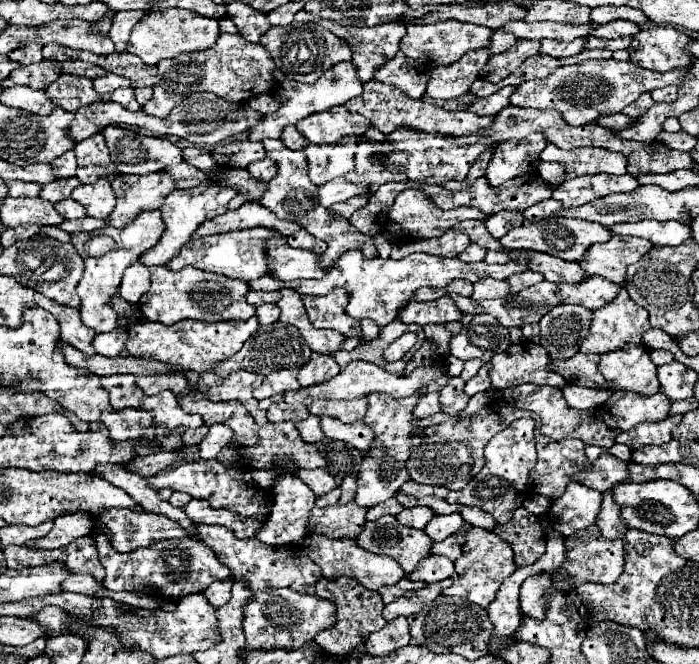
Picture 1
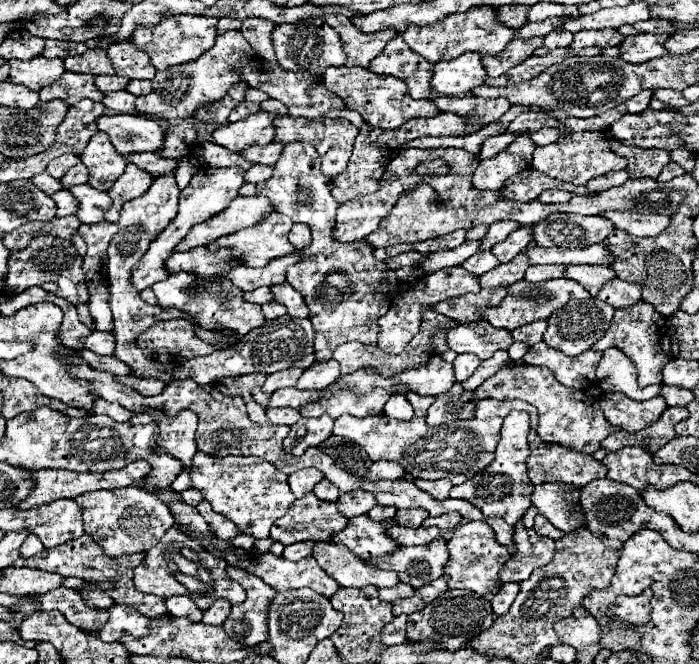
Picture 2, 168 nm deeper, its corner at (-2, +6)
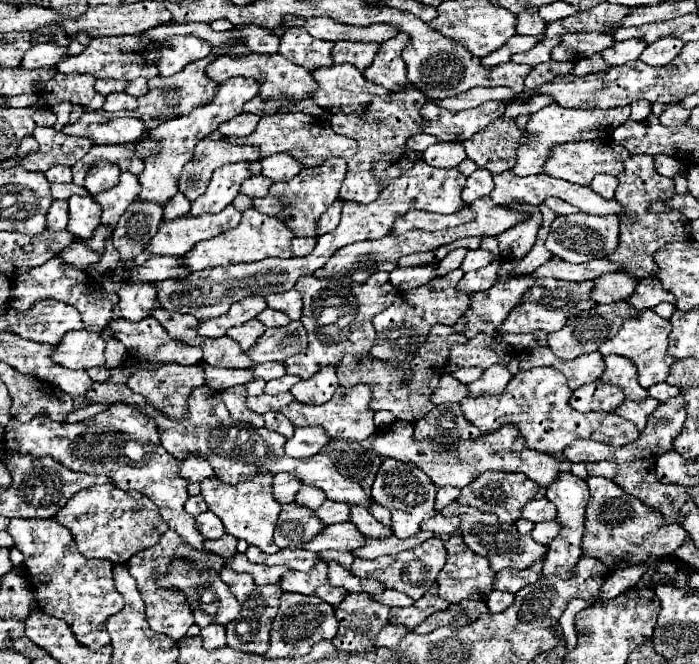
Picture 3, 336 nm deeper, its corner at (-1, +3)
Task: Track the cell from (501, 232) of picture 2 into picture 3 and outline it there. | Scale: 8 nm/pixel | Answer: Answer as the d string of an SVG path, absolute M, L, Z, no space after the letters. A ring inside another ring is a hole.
M477 248L477 250L469 250L463 264L461 264L461 270L463 272L469 272L469 270L477 270L477 268L483 268L487 264L493 262L493 252L487 252L483 248Z

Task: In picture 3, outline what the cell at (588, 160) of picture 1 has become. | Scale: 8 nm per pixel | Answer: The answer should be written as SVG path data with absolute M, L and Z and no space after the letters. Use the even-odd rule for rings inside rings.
M597 138L597 140L581 140L571 144L555 144L551 148L551 156L547 158L547 164L543 168L543 174L549 174L553 178L563 178L567 182L589 186L595 174L621 174L623 172L623 160L629 156L629 152L619 146L611 138Z

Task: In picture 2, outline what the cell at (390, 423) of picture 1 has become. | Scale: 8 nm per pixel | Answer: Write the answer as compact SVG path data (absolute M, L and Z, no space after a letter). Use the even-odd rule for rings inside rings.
M352 491L352 493L344 493L342 499L336 501L336 505L346 519L352 519L368 513L376 505L376 499L368 491Z

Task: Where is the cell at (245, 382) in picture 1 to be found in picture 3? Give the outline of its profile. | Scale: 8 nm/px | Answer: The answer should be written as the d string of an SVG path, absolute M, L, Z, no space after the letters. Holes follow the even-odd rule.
M243 384L223 390L223 402L225 402L227 410L231 412L233 420L245 422L245 424L251 424L251 426L263 426L263 416L251 412L247 408L245 400L247 400L247 386L243 386Z

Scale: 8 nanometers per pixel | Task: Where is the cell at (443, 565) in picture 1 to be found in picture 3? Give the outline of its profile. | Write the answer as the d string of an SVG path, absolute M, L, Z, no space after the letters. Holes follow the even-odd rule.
M433 536L429 540L425 540L421 546L399 552L399 554L391 554L391 556L381 556L375 560L353 560L351 564L351 572L355 572L355 576L359 578L373 578L383 582L387 588L405 592L407 596L411 596L413 600L419 600L437 580L437 574L441 572L443 564L445 564L445 544L439 536Z

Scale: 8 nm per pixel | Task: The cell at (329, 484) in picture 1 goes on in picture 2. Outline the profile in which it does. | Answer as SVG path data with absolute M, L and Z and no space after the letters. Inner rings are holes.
M300 469L296 473L292 473L288 477L288 485L294 493L294 497L304 497L306 493L310 493L314 489L314 485L318 481L322 481L324 477L320 477L320 473L316 473L314 469Z

